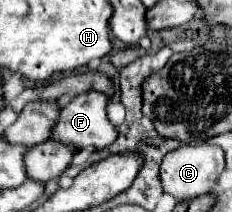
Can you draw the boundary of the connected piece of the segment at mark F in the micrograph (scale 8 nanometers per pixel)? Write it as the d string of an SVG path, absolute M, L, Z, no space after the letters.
M88 91L88 93L78 95L76 99L72 99L70 103L66 103L62 107L58 125L54 127L54 133L50 135L50 139L58 139L58 141L74 145L78 149L84 149L88 145L102 149L102 147L110 145L118 137L118 129L110 123L108 115L106 115L106 105L108 105L108 97L100 91Z

